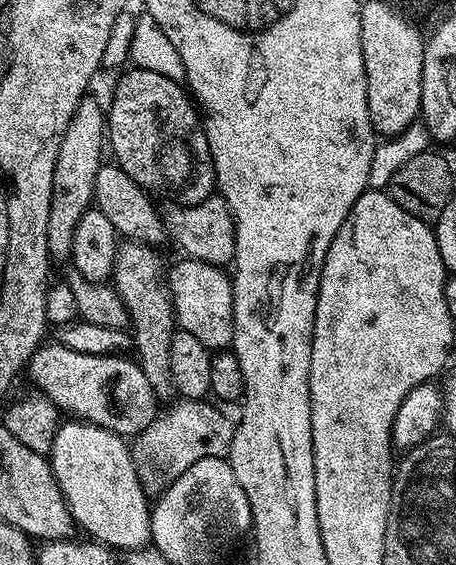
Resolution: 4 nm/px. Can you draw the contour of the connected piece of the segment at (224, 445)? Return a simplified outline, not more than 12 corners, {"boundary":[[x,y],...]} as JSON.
{"boundary":[[175,399],[130,453],[147,497],[200,458],[229,457],[234,424]]}

